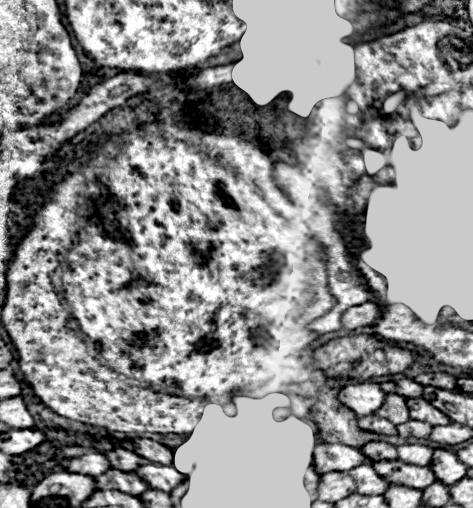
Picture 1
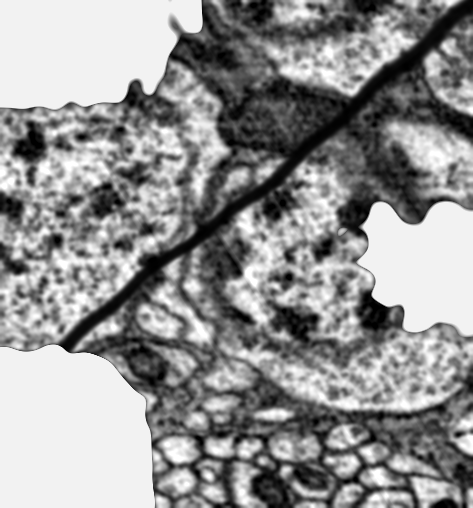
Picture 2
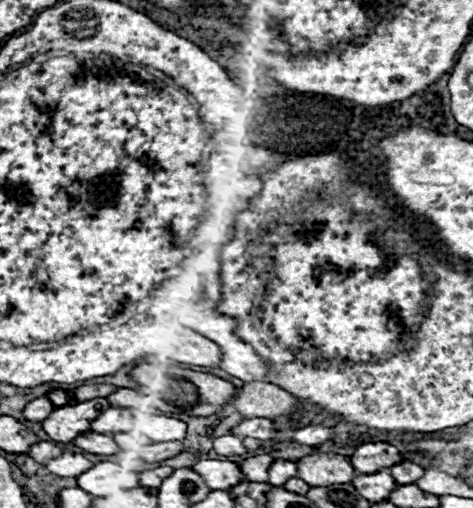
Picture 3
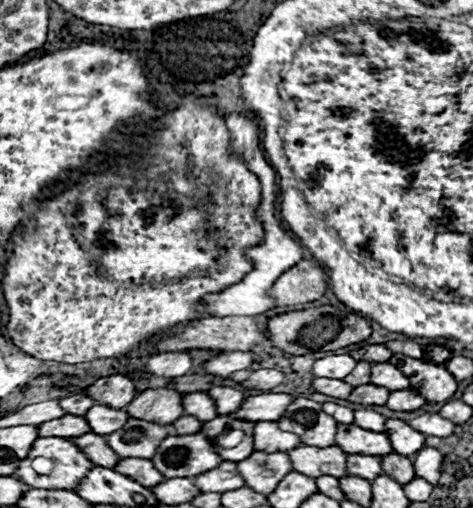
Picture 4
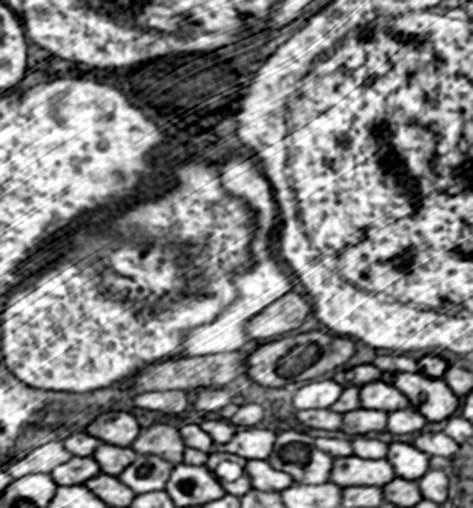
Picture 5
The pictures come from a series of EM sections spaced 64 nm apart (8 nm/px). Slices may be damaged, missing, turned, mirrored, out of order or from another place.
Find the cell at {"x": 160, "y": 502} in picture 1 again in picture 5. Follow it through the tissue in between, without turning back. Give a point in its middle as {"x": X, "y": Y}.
{"x": 108, "y": 489}

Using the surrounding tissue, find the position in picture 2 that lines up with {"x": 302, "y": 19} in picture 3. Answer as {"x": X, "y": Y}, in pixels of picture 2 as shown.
{"x": 297, "y": 15}

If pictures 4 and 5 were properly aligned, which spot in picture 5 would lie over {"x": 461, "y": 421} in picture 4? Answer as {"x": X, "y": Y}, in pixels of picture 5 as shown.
{"x": 469, "y": 436}

